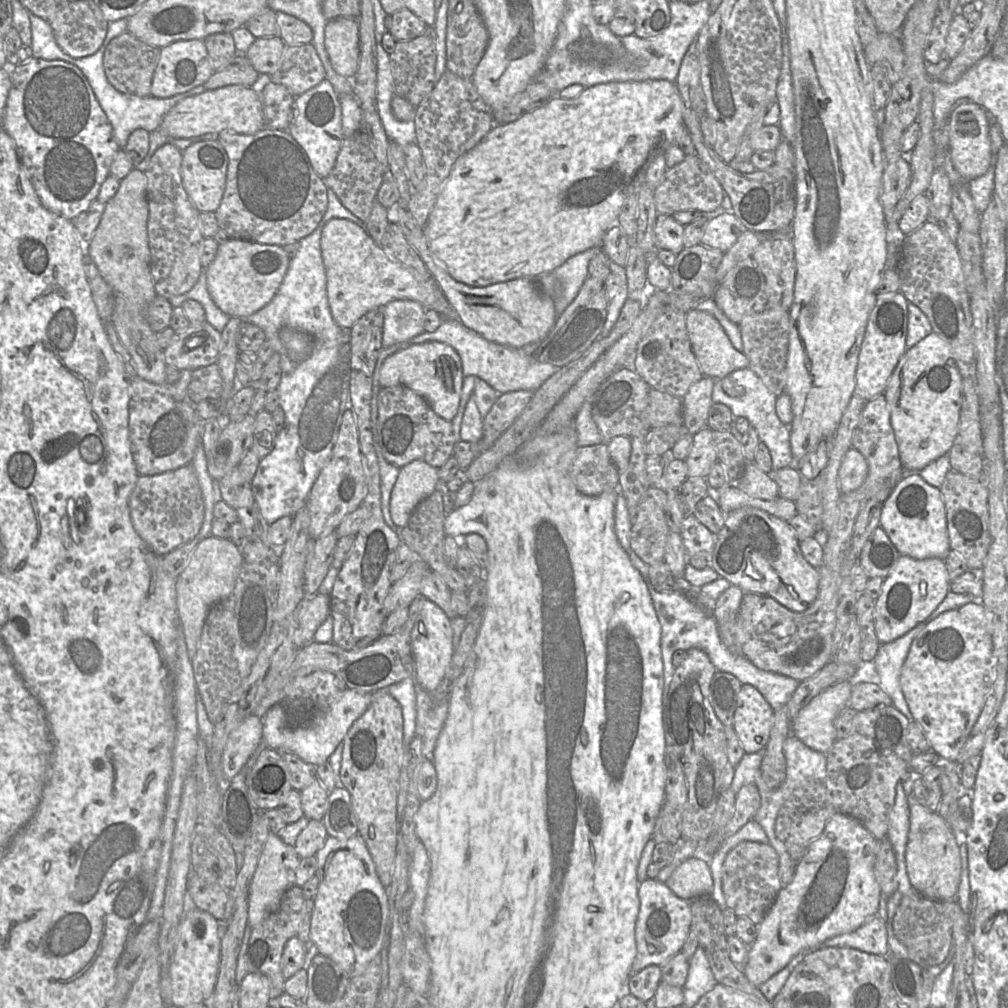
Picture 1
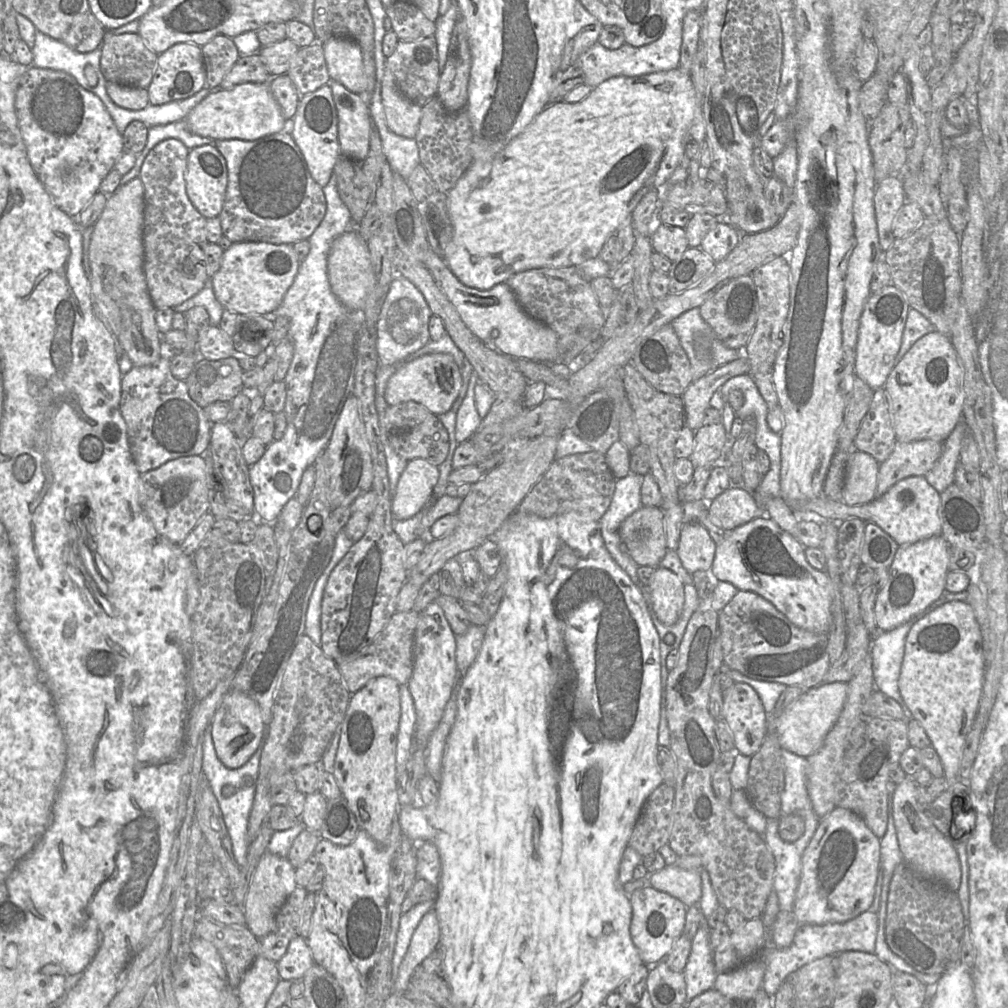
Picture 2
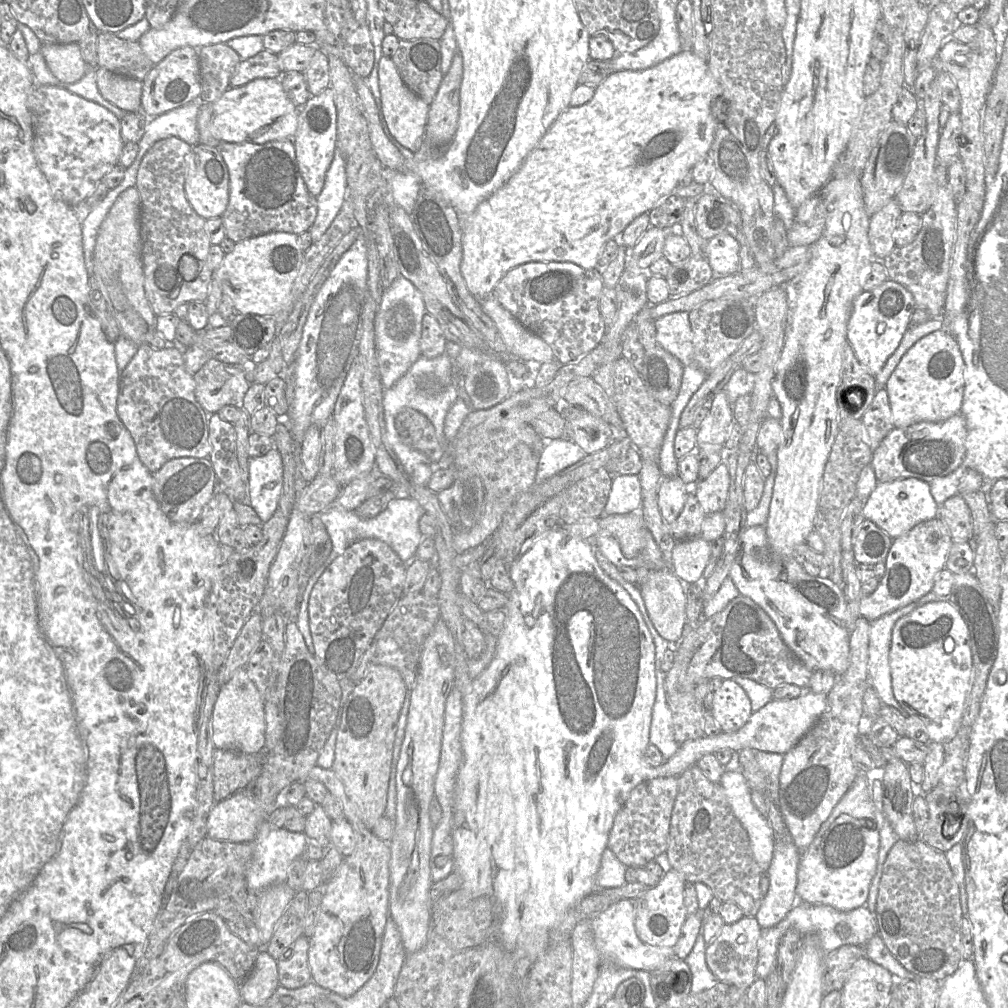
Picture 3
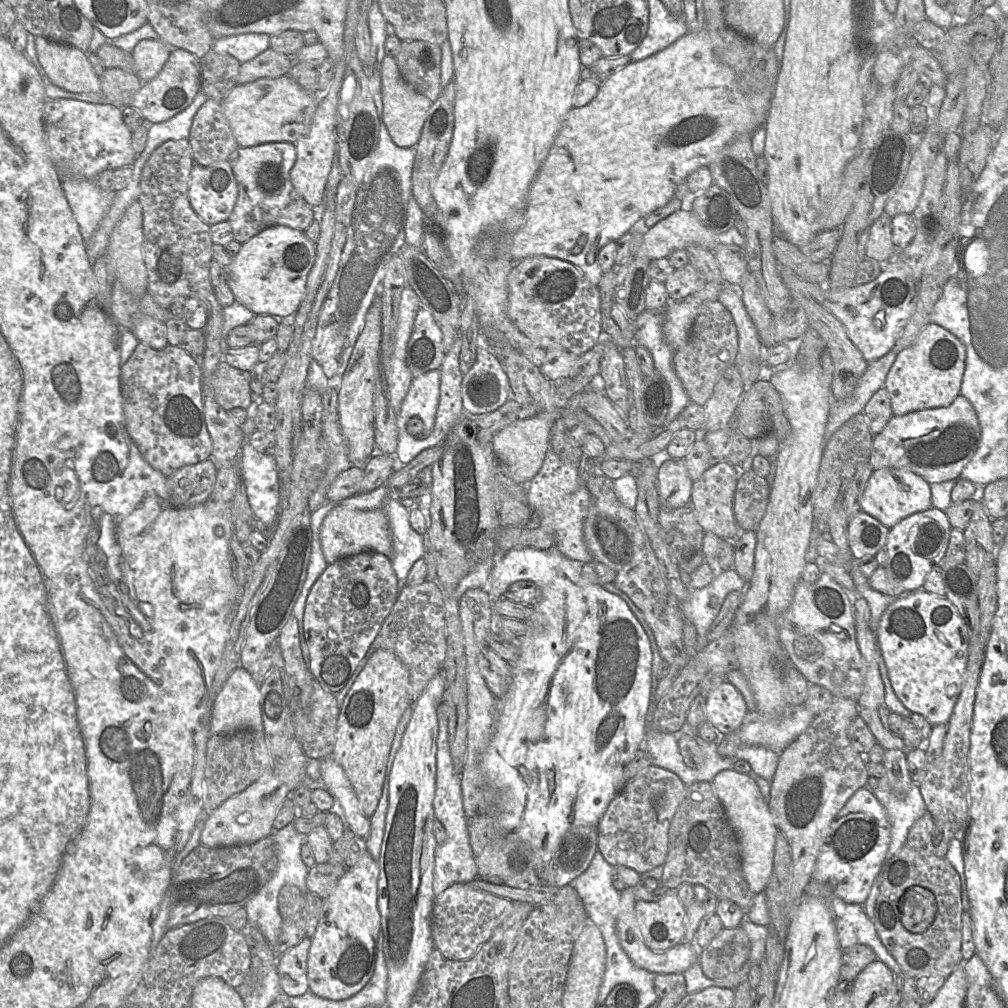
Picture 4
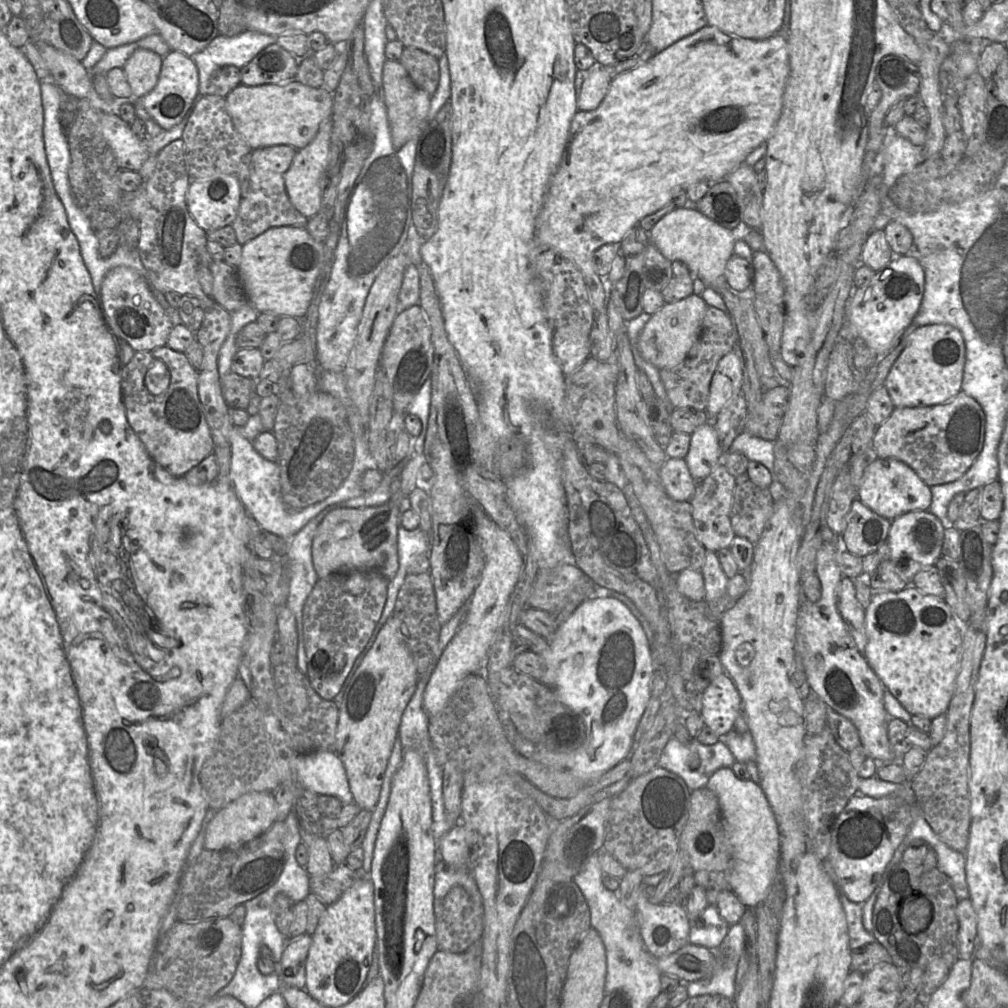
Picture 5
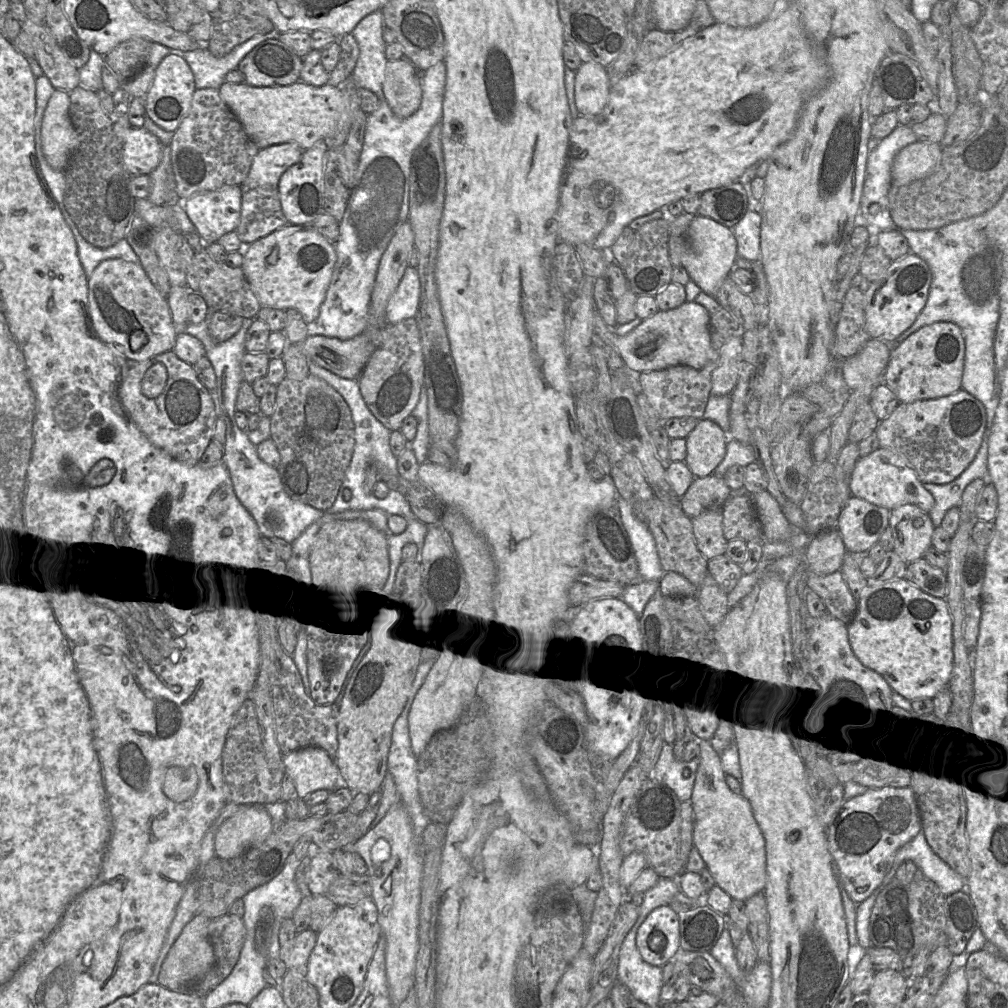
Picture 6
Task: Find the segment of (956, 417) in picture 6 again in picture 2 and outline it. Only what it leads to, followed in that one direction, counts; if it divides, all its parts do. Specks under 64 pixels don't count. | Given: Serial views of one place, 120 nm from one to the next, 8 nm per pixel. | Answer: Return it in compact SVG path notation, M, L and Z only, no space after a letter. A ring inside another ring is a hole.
M935 440L897 441L891 455L879 465L875 499L900 480L925 476L935 466L942 448L943 442Z

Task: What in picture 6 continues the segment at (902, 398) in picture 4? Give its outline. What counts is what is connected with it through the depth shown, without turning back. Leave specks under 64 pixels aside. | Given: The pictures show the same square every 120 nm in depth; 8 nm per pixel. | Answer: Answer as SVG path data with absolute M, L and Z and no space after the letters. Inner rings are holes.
M934 322L891 347L882 381L902 404L946 397L962 388L964 360L965 340L961 328L953 322Z

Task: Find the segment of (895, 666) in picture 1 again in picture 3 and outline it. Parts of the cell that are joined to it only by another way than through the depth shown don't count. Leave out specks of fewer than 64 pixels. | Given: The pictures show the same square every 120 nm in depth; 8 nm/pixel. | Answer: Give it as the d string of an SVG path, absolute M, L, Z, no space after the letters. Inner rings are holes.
M913 601L874 621L869 621L869 684L876 690L883 704L897 708L905 718L909 717L909 713L900 705L893 694L889 653L892 629L896 621L917 607L919 607L919 601Z

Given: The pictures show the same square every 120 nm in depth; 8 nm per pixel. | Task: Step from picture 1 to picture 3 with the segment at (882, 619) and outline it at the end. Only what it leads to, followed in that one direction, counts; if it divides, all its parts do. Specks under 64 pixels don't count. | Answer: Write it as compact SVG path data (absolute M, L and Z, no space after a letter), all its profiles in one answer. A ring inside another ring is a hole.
M939 516L916 525L903 536L894 539L879 586L872 594L864 595L859 602L860 616L874 621L932 592L934 579L945 568L952 543L949 529Z

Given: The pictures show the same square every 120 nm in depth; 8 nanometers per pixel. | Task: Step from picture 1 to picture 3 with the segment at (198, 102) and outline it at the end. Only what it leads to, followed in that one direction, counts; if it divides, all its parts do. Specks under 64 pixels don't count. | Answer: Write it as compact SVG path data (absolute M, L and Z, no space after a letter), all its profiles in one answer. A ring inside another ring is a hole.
M257 78L240 87L229 87L212 106L211 132L219 142L264 144L292 139L297 130L299 109L285 93L280 79Z

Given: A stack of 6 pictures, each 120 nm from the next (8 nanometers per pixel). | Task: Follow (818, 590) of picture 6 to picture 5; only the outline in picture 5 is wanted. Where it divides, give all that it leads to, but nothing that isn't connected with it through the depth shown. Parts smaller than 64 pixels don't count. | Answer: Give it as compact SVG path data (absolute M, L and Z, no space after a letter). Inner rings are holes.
M844 576L839 584L837 608L857 649L863 654L867 644L865 609L856 600L854 580L849 577Z

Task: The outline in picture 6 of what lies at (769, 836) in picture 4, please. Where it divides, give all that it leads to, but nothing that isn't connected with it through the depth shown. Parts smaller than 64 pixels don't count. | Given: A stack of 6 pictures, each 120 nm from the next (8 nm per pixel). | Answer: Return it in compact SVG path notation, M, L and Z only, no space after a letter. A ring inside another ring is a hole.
M701 740L699 758L700 764L691 797L694 811L693 844L712 874L716 885L733 900L745 902L753 895L763 892L766 886L765 839L754 818L749 801L742 794L734 793L727 785L721 756L714 750L709 740Z

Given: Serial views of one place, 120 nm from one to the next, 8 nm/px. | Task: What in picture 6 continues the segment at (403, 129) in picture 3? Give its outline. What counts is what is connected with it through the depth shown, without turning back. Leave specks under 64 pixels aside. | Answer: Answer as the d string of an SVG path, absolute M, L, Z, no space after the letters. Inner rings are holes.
M405 58L386 62L382 90L391 111L399 118L412 116L421 105L420 73Z

